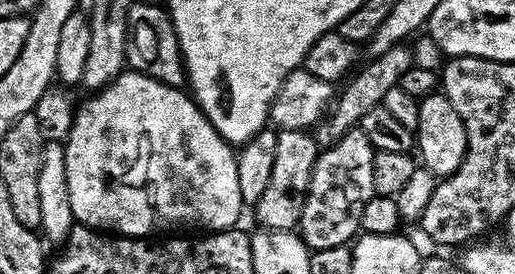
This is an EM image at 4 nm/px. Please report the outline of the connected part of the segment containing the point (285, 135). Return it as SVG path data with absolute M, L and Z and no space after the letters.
M278 130L276 140L276 161L272 168L272 176L268 179L268 188L264 196L252 207L252 214L258 217L259 227L266 230L293 231L300 220L300 212L304 212L304 200L308 192L308 184L312 180L312 168L320 153L320 145L313 138L310 130Z

